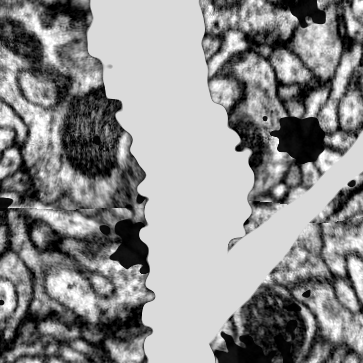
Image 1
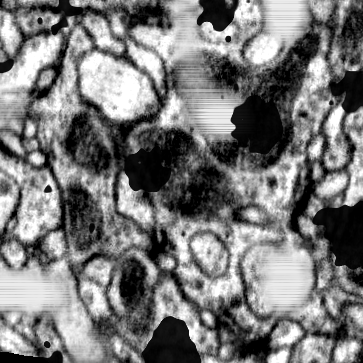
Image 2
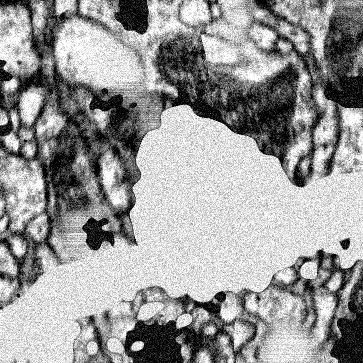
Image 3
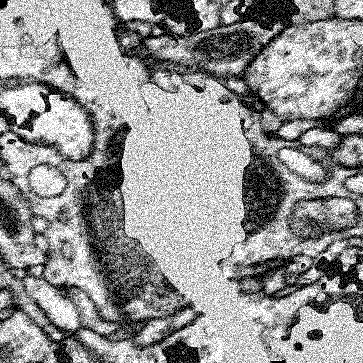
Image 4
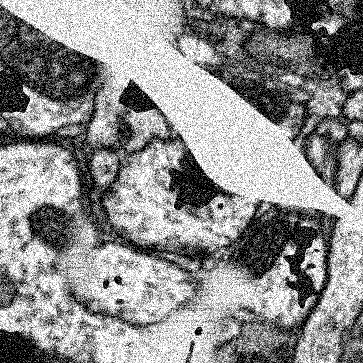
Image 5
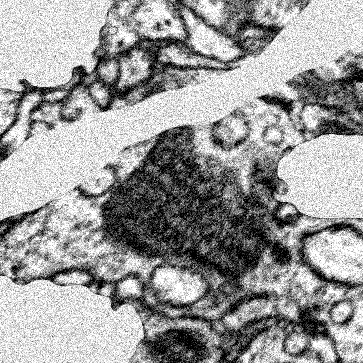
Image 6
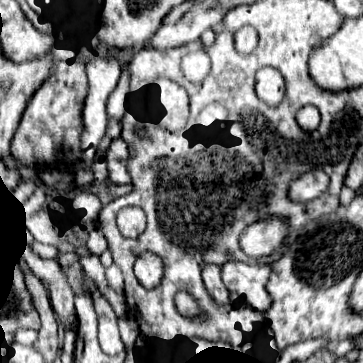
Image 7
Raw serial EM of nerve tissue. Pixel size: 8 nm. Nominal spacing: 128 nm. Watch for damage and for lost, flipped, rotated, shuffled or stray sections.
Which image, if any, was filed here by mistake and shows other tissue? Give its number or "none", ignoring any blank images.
5

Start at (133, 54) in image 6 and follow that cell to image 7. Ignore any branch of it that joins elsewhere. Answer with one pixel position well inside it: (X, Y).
(117, 158)

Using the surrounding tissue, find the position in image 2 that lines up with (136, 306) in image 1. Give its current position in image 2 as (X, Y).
(226, 299)

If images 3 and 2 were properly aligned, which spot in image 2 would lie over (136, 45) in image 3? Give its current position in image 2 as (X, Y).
(142, 63)

